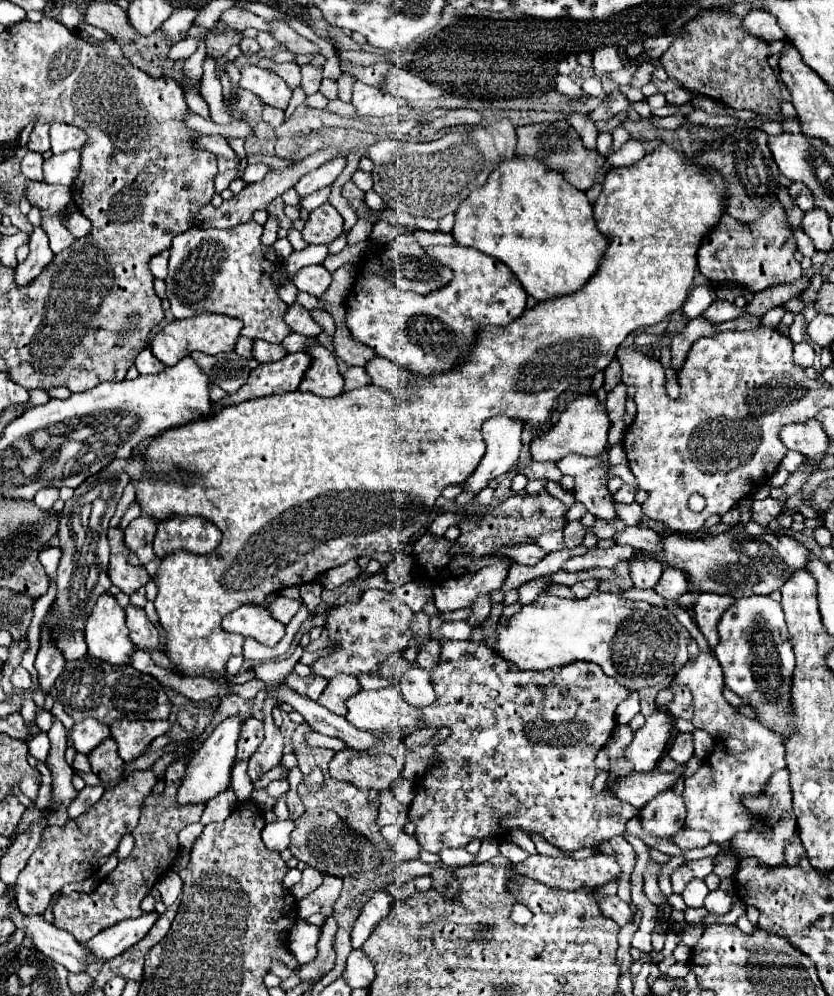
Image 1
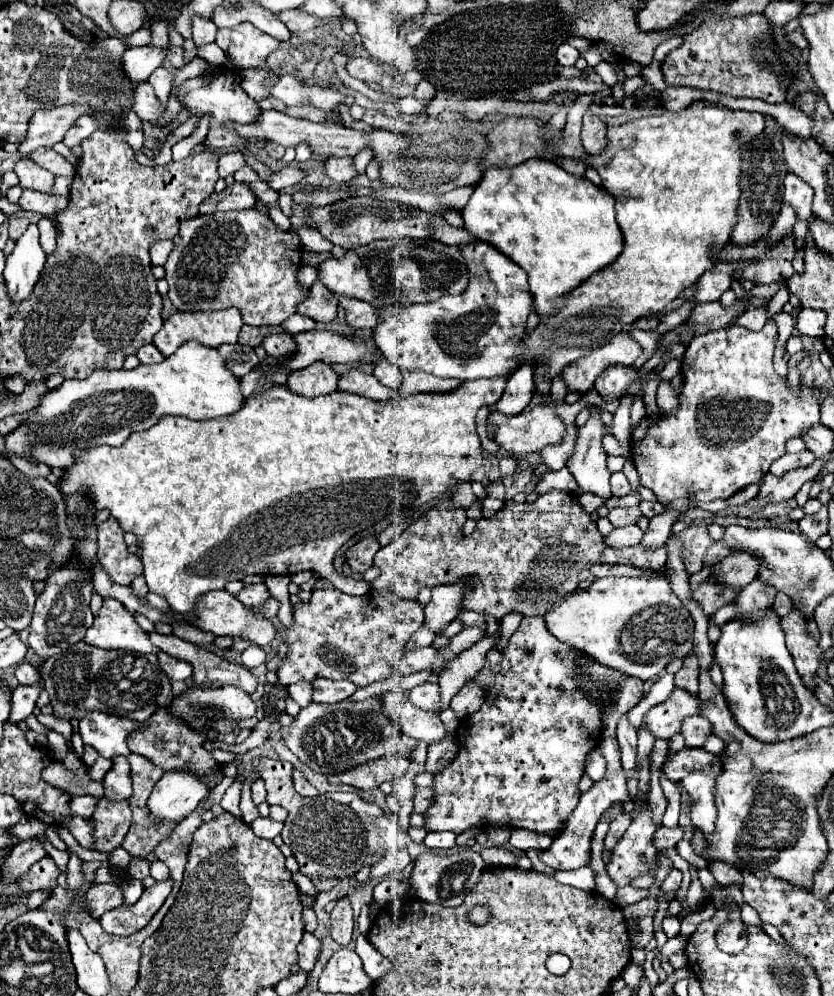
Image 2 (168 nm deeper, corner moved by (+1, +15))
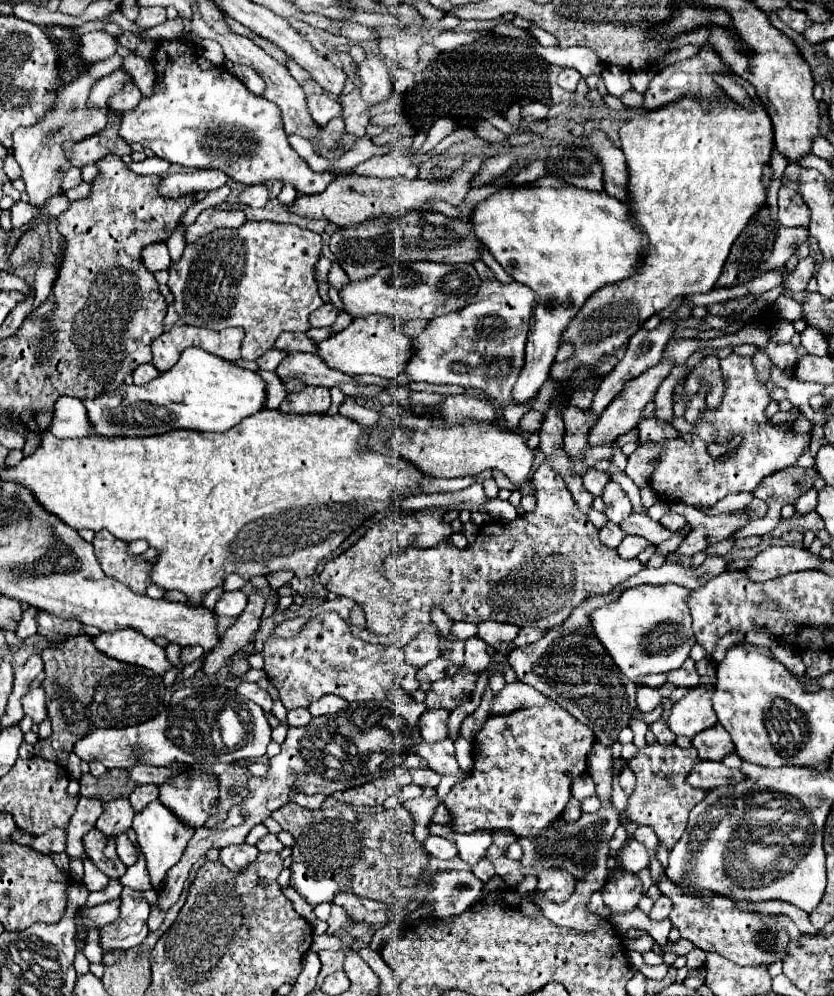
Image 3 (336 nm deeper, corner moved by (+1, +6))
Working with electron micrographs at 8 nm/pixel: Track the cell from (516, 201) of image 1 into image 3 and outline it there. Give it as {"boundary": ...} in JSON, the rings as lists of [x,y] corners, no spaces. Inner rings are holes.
{"boundary":[[[551,175],[537,179],[533,185],[499,189],[475,207],[471,223],[475,237],[493,253],[501,267],[515,281],[535,291],[533,325],[527,337],[525,365],[513,387],[513,401],[521,405],[531,401],[539,387],[549,379],[549,369],[559,349],[559,337],[569,321],[575,317],[575,313],[581,309],[585,299],[599,287],[623,281],[635,273],[635,267],[643,255],[645,237],[641,235],[641,229],[629,221],[623,201],[609,197],[605,191],[589,193],[585,189],[577,189],[575,185],[563,183],[559,177]]]}

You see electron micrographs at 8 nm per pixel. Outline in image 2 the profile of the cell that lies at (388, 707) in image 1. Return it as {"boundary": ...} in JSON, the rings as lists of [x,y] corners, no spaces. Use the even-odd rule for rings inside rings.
{"boundary":[[[391,696],[383,698],[383,712],[391,718],[395,718],[403,732],[415,740],[421,740],[425,744],[435,744],[445,738],[445,726],[439,720],[439,716],[425,712],[417,706],[413,706],[409,700],[403,700],[401,704],[395,704]]]}

